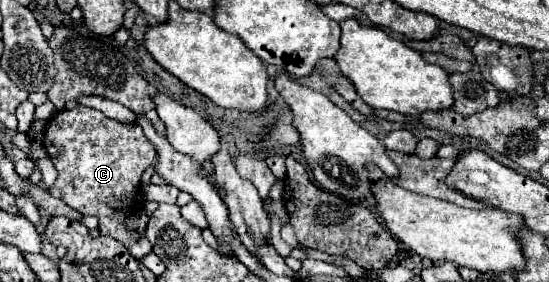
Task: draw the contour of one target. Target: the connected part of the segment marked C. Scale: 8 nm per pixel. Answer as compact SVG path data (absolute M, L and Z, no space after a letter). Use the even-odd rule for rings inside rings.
M87 106L55 112L47 122L43 146L57 168L57 180L49 194L63 200L81 214L99 218L99 232L125 244L137 260L143 260L151 246L145 238L133 240L133 234L123 226L123 220L139 212L135 194L141 188L141 174L153 164L155 150L145 138L139 124L121 124L107 118L103 112Z

